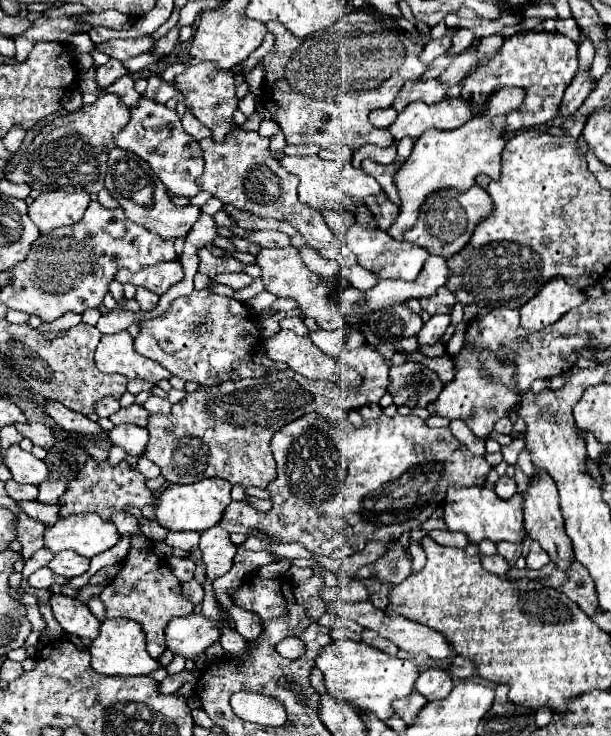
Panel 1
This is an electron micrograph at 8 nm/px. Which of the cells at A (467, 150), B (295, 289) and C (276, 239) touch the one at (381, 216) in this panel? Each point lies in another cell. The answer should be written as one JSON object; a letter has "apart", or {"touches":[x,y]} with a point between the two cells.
{"A":{"touches":[394,221]},"B":"apart","C":"apart"}

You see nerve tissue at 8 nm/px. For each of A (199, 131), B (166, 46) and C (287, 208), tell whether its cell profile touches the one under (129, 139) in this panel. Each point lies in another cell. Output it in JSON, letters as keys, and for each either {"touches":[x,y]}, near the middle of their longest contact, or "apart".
{"A":{"touches":[187,132]},"B":"apart","C":{"touches":[203,166]}}

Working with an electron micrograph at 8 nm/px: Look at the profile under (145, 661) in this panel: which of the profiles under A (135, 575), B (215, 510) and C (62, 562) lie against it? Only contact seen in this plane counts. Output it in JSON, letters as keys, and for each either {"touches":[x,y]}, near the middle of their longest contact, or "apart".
{"A":{"touches":[142,630]},"B":"apart","C":"apart"}

